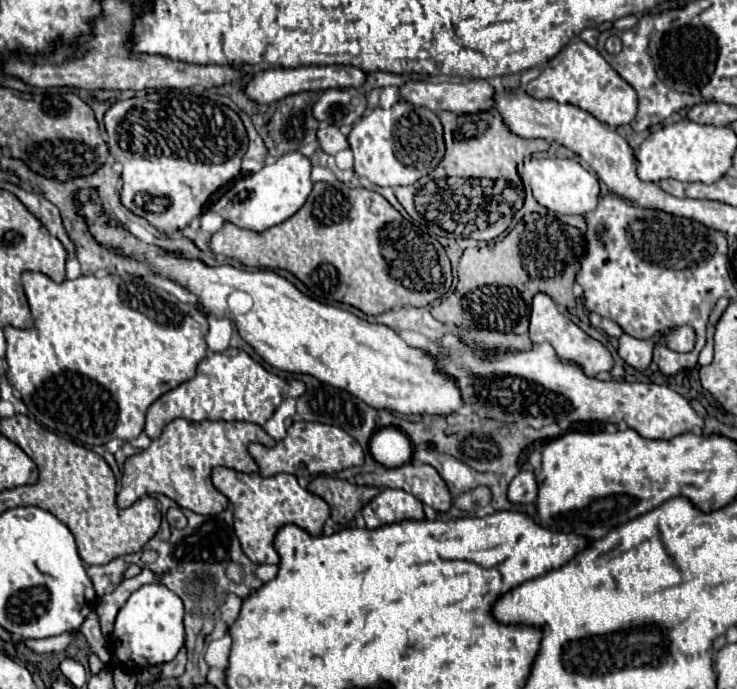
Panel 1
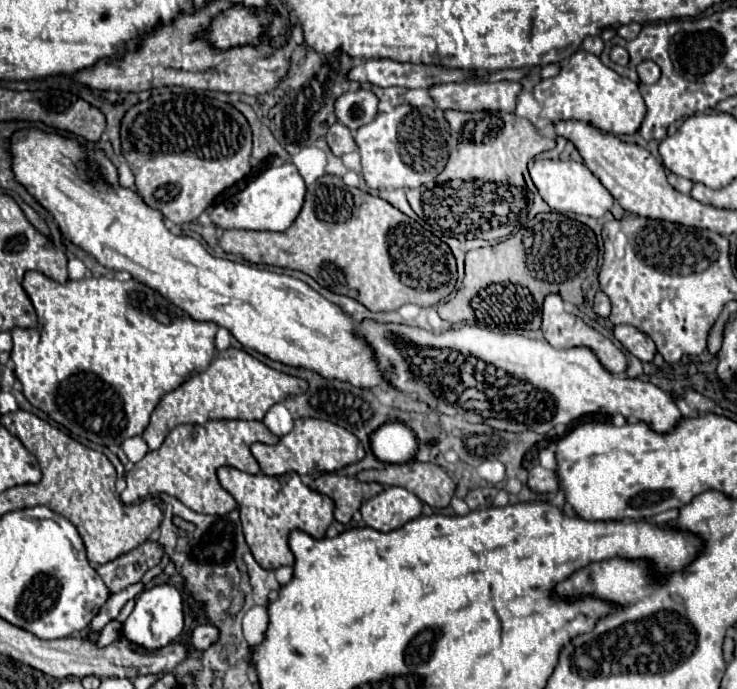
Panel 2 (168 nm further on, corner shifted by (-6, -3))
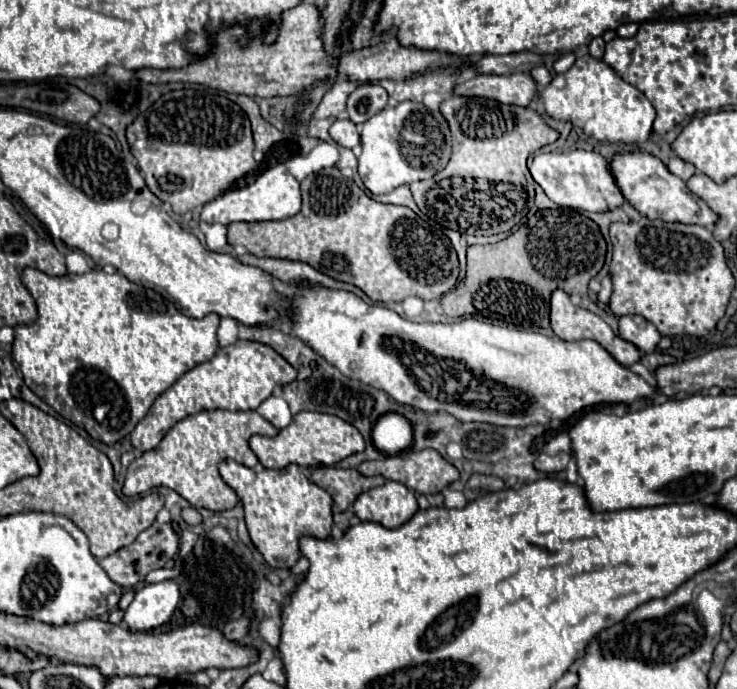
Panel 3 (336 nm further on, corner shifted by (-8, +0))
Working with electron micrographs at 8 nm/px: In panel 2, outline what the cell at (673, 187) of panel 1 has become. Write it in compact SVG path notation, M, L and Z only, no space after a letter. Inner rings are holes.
M668 173L668 183L676 189L676 191L680 191L680 193L690 193L692 191L692 181L688 181L688 179L684 179L684 177L678 177L678 175L674 175L674 173Z

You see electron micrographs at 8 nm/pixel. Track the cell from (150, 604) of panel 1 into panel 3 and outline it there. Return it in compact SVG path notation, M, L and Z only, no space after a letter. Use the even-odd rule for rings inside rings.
M174 580L146 584L140 588L124 612L124 622L132 630L154 630L166 624L180 604L180 590Z

